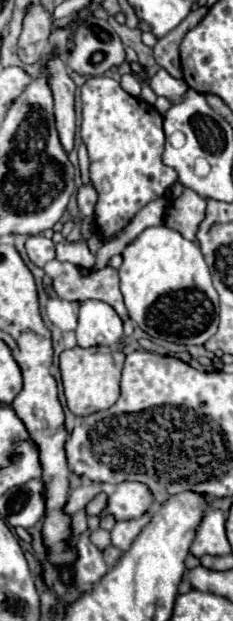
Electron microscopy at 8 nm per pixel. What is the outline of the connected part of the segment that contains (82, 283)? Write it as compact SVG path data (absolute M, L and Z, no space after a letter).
M64 263L62 275L54 279L54 289L58 297L66 301L86 301L86 299L98 299L108 303L122 321L128 319L122 293L120 293L120 281L118 271L112 267L104 267L98 273L78 273L76 265Z

